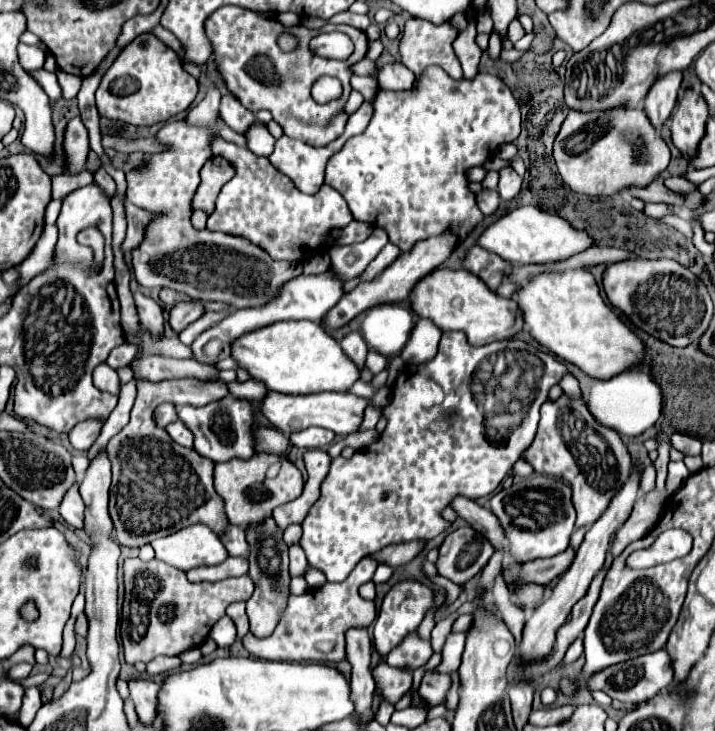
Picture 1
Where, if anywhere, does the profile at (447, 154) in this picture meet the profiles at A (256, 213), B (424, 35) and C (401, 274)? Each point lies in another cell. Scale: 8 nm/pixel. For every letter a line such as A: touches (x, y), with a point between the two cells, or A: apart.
A: touches (342, 198)
B: touches (442, 70)
C: touches (431, 238)

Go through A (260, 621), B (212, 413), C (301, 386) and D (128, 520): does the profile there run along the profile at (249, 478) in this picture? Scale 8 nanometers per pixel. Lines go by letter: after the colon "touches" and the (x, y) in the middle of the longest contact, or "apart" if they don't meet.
A: touches (259, 526)
B: touches (237, 457)
C: apart
D: touches (219, 494)

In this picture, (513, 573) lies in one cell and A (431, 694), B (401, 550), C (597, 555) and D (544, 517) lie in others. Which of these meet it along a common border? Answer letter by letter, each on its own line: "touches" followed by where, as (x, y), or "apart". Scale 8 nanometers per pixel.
A: apart
B: apart
C: touches (570, 563)
D: touches (538, 557)

